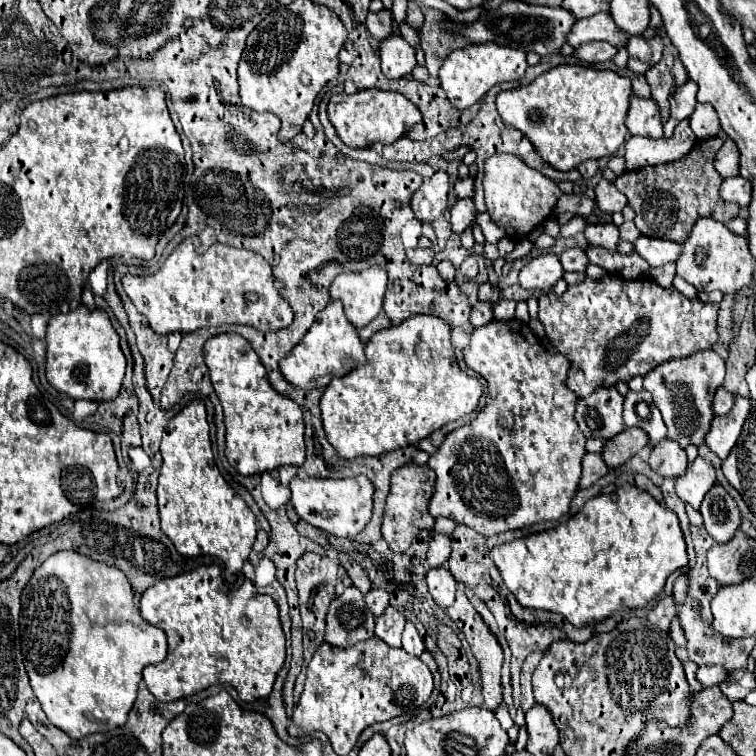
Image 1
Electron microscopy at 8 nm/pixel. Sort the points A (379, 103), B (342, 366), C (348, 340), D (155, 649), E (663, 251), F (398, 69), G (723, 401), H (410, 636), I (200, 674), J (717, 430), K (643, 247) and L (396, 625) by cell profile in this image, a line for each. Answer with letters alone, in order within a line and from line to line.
A
B C
D
E K
F
G
H
I
J
L

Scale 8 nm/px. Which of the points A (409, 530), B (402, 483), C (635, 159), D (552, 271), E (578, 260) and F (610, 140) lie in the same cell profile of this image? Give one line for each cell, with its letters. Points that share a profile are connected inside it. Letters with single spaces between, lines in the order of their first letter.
A B
C
D
E
F

